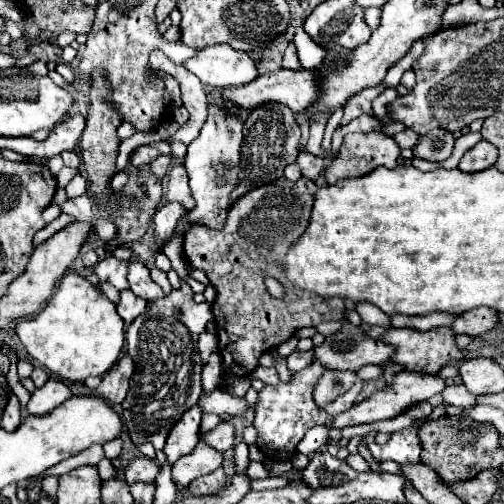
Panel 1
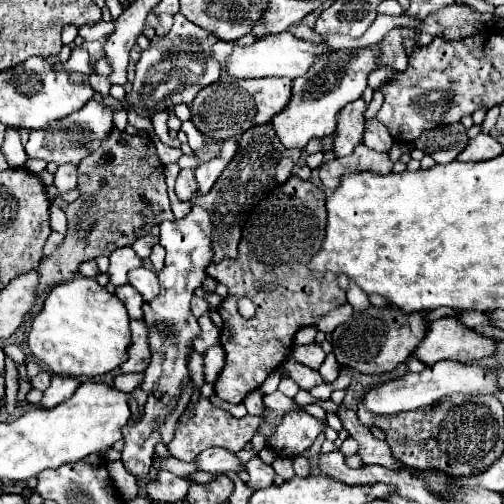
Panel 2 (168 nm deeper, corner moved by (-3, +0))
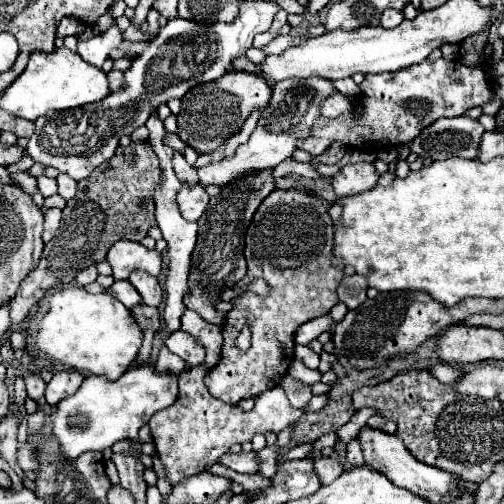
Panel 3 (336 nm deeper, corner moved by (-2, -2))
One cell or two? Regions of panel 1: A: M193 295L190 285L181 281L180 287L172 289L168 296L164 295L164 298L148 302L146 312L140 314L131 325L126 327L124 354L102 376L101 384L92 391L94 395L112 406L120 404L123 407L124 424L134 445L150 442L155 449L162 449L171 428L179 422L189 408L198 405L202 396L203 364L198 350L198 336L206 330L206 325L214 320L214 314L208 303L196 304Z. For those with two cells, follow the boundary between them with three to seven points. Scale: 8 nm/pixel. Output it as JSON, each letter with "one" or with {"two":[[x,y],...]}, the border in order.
{"A":{"two":[[124,353],[132,362],[133,370],[128,379],[126,396],[120,404]]}}

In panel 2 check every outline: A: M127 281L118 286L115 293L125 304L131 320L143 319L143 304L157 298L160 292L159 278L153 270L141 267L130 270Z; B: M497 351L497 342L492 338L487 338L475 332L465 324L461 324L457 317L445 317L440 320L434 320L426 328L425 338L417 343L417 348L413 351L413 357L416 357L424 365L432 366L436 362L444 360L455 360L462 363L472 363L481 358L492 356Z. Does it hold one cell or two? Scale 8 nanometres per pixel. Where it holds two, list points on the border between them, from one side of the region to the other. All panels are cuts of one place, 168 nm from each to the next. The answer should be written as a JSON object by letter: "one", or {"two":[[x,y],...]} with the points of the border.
{"A":{"two":[[128,283],[138,292],[145,301]]},"B":"one"}

